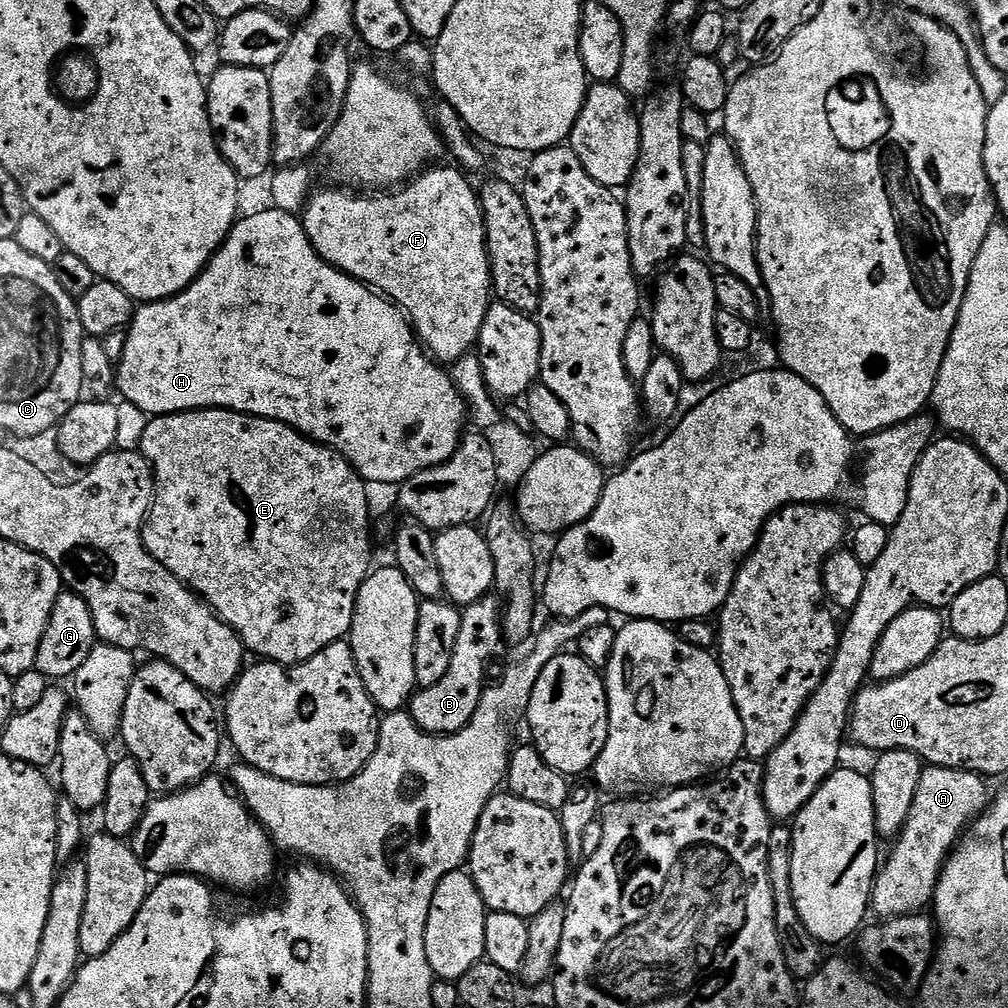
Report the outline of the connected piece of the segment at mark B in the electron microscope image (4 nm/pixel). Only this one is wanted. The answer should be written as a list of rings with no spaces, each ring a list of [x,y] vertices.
[[[489,594],[461,611],[456,653],[450,662],[450,670],[446,670],[446,678],[429,688],[420,688],[413,695],[410,715],[417,727],[423,732],[447,734],[462,730],[470,723],[486,687],[484,671],[488,668],[488,659],[495,654],[499,644],[502,644],[500,605],[495,595]]]

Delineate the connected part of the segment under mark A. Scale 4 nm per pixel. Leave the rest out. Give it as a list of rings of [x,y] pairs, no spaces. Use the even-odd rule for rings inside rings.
[[[935,766],[925,767],[924,773],[918,778],[918,794],[914,794],[914,806],[910,806],[910,814],[906,818],[906,822],[902,826],[900,835],[895,837],[894,843],[896,844],[892,848],[892,853],[888,856],[888,861],[879,865],[876,873],[876,879],[872,885],[872,895],[870,897],[870,908],[873,913],[877,912],[877,917],[889,918],[899,916],[909,916],[912,913],[919,913],[921,910],[927,909],[932,903],[932,895],[936,892],[936,882],[940,877],[940,871],[944,868],[945,862],[947,862],[952,849],[956,846],[960,837],[964,835],[969,824],[988,807],[990,803],[990,791],[984,784],[985,781],[981,779],[975,772],[963,772],[961,768],[937,768]]]

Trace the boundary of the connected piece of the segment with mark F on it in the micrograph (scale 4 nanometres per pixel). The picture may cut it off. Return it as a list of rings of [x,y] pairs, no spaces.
[[[429,167],[427,170],[421,172],[419,176],[407,181],[399,190],[392,190],[387,194],[357,194],[355,191],[349,190],[344,186],[324,188],[320,193],[317,191],[309,199],[302,212],[302,223],[304,232],[310,238],[314,250],[326,263],[332,268],[337,268],[340,272],[345,272],[347,276],[353,276],[361,284],[367,284],[369,288],[391,300],[397,308],[406,313],[419,343],[423,345],[428,355],[441,365],[450,366],[458,358],[462,358],[467,352],[471,352],[477,347],[480,339],[480,331],[482,330],[482,322],[486,318],[488,306],[493,299],[494,293],[492,291],[492,267],[488,261],[486,226],[484,225],[484,215],[482,214],[482,206],[480,205],[480,197],[477,189],[475,187],[472,189],[472,184],[468,181],[471,179],[459,167],[440,167]]]

